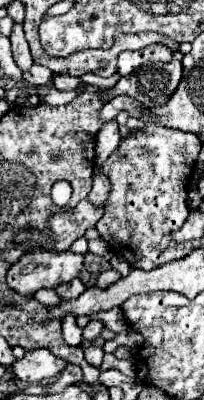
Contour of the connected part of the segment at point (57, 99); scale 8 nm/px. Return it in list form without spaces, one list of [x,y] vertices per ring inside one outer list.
[[[80,84],[80,86],[78,86],[76,90],[72,90],[72,92],[60,92],[60,90],[56,90],[56,88],[50,88],[50,90],[46,90],[46,94],[42,96],[42,100],[44,100],[48,106],[68,104],[68,102],[72,102],[84,88],[86,88],[86,84]]]

